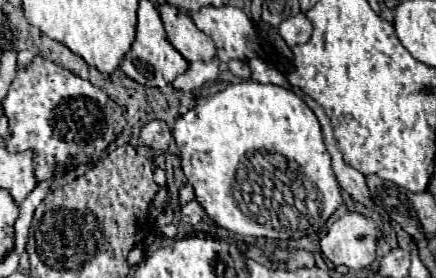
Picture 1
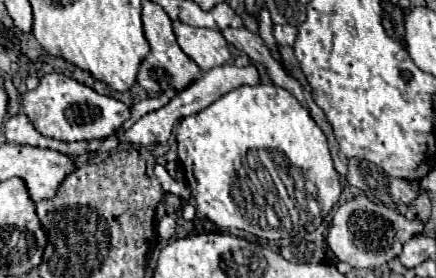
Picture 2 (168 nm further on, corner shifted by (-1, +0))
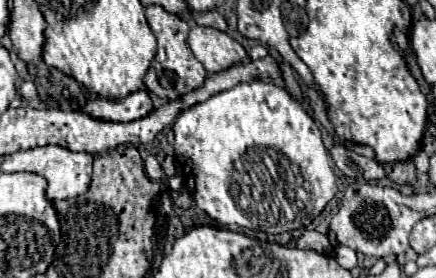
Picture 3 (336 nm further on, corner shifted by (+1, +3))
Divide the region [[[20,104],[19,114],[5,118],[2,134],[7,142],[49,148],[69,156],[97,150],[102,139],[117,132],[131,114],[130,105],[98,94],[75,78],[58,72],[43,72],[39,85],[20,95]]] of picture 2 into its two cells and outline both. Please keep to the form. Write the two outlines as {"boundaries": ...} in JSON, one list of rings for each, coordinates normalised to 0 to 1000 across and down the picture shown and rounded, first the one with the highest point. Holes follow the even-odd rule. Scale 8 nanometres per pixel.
{"boundaries":[[[[99,259],[78,324],[64,320],[46,342],[46,374],[46,406],[71,435],[94,489],[149,514],[241,500],[268,475],[300,410],[298,378],[225,338],[172,281],[133,259]]],[[[48,406],[11,424],[5,482],[9,482],[16,511],[23,514],[69,518],[87,532],[112,532],[158,561],[188,558],[188,547],[222,540],[234,518],[234,504],[149,514],[119,496],[106,496],[106,489],[94,489],[94,482],[80,468],[71,435]]]]}

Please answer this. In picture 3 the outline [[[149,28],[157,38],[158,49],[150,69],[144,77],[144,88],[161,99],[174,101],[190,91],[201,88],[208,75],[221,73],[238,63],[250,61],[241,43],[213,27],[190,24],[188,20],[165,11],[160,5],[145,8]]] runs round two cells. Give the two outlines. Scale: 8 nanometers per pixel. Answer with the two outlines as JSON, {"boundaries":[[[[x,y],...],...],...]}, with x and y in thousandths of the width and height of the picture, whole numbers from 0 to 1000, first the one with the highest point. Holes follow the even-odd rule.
{"boundaries":[[[[342,18],[333,29],[333,54],[342,101],[360,137],[362,176],[353,219],[330,277],[330,317],[344,338],[385,363],[399,363],[436,327],[461,317],[475,288],[477,263],[433,169],[431,126],[438,86],[431,72],[378,40],[367,18]]],[[[440,86],[431,158],[443,198],[470,241],[477,270],[507,263],[534,234],[573,219],[553,155],[539,147],[521,112],[502,112],[489,97]]]]}

